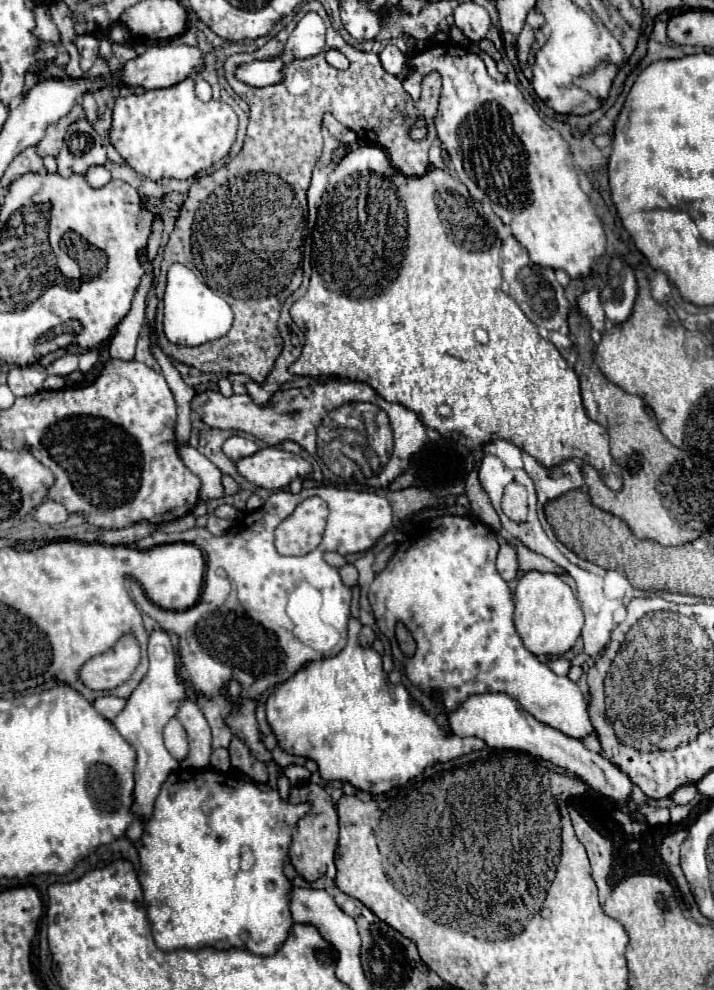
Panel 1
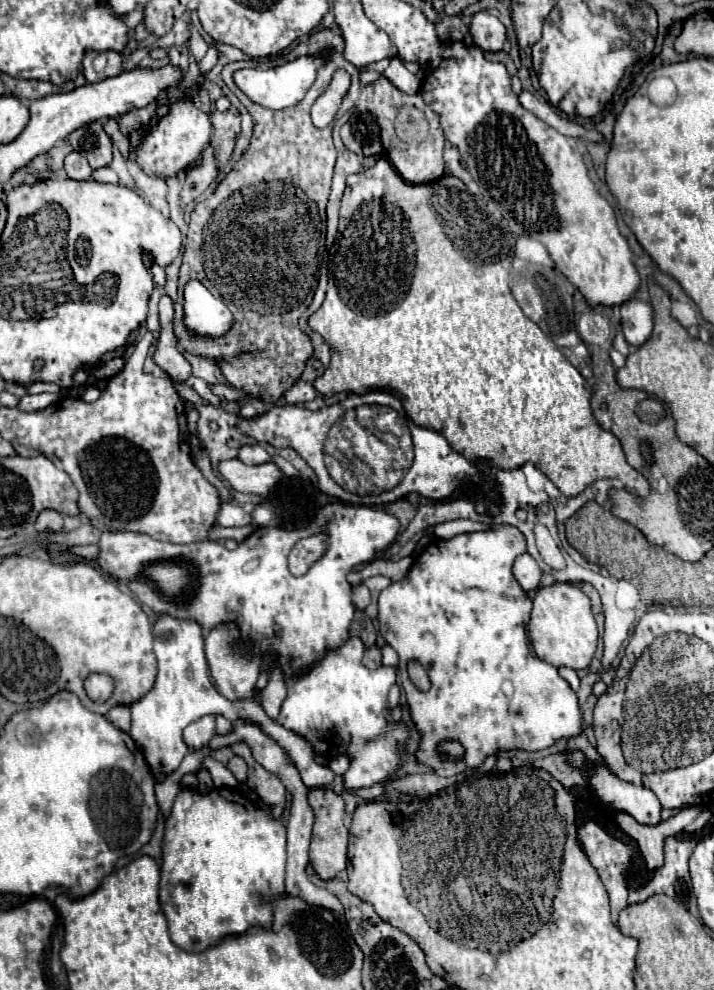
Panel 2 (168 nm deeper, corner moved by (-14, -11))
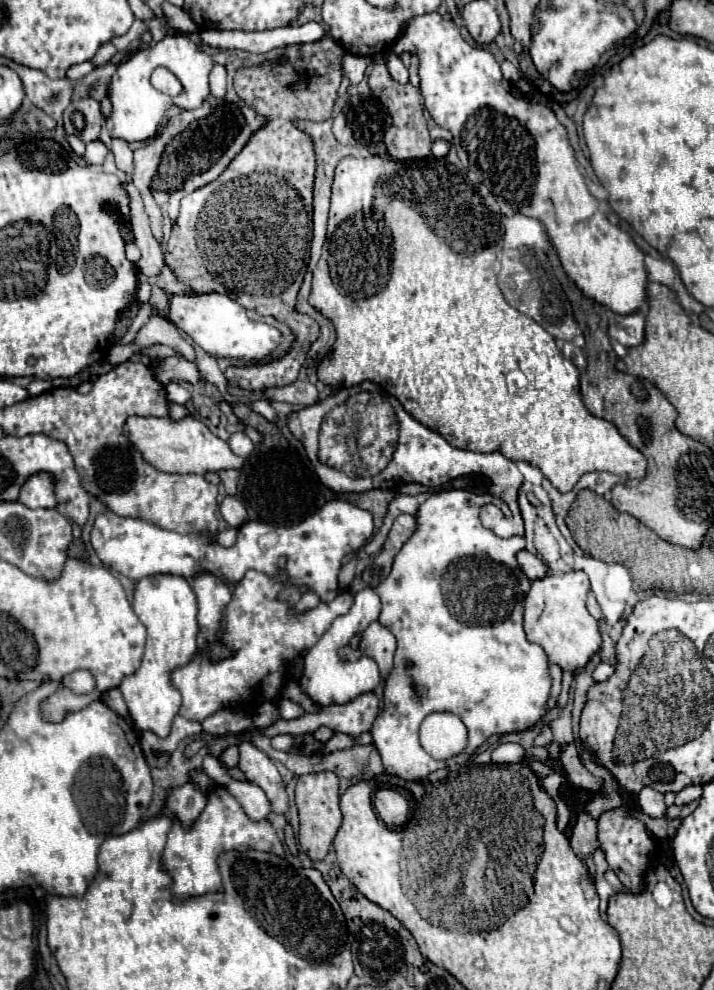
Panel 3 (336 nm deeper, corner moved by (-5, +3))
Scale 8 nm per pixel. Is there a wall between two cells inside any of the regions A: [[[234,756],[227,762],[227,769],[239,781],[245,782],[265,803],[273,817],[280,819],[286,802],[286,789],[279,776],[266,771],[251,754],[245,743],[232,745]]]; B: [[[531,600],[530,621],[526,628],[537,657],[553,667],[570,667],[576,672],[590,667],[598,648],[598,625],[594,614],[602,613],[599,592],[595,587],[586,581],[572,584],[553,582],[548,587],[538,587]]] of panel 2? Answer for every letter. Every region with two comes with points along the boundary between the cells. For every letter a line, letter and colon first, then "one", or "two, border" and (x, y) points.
A: two, border (234, 755), (237, 754), (247, 765), (245, 782)
B: two, border (571, 584), (578, 586), (589, 599), (593, 614)

